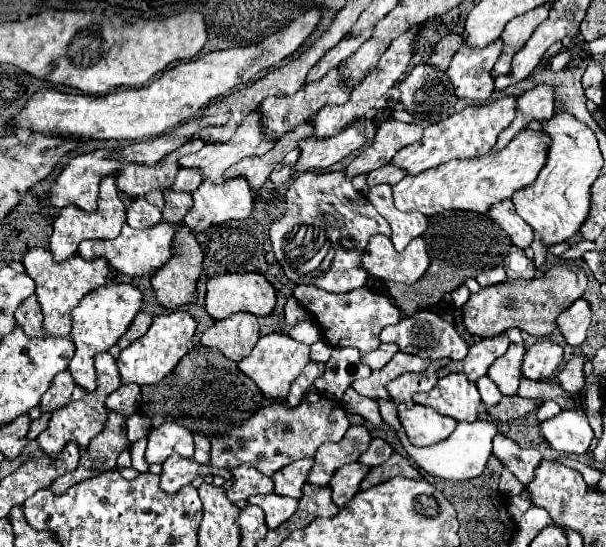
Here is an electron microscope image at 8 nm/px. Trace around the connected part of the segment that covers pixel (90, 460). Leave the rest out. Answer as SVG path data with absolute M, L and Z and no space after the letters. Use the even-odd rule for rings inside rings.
M109 412L107 426L83 450L79 466L73 472L65 472L63 476L59 476L51 484L51 490L65 492L71 484L83 482L91 476L97 476L99 472L115 468L115 462L121 450L127 446L129 446L129 438L127 438L127 428L125 428L125 416L119 412Z

